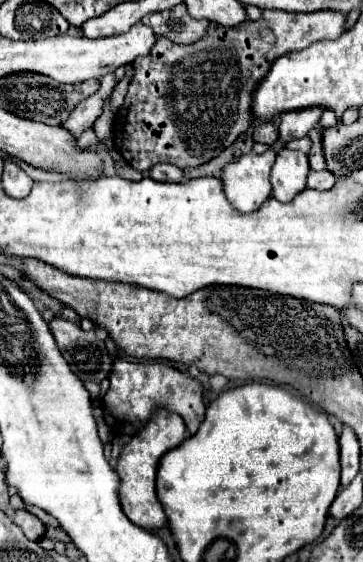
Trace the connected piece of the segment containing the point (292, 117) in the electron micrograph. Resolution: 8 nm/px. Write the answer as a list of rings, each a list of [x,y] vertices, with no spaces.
[[[314,105],[312,109],[296,109],[292,113],[280,115],[280,141],[288,143],[298,137],[306,137],[310,129],[316,127],[322,115],[322,107]]]

